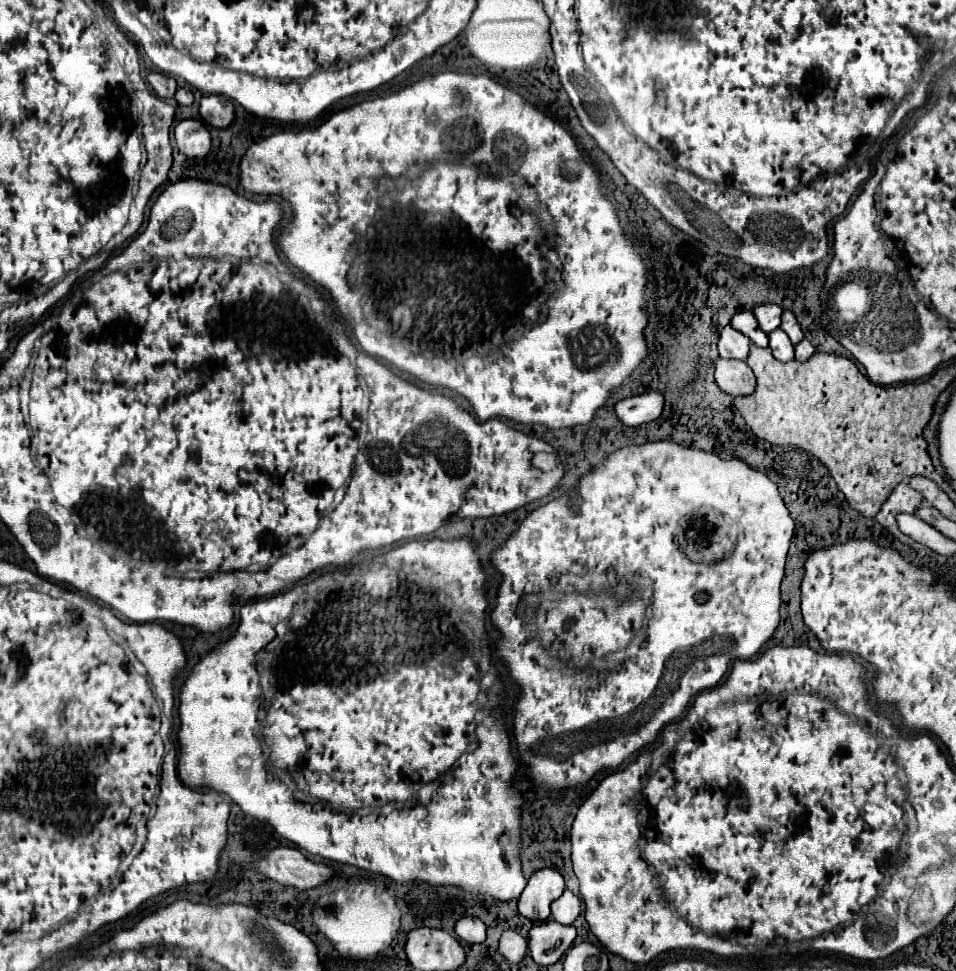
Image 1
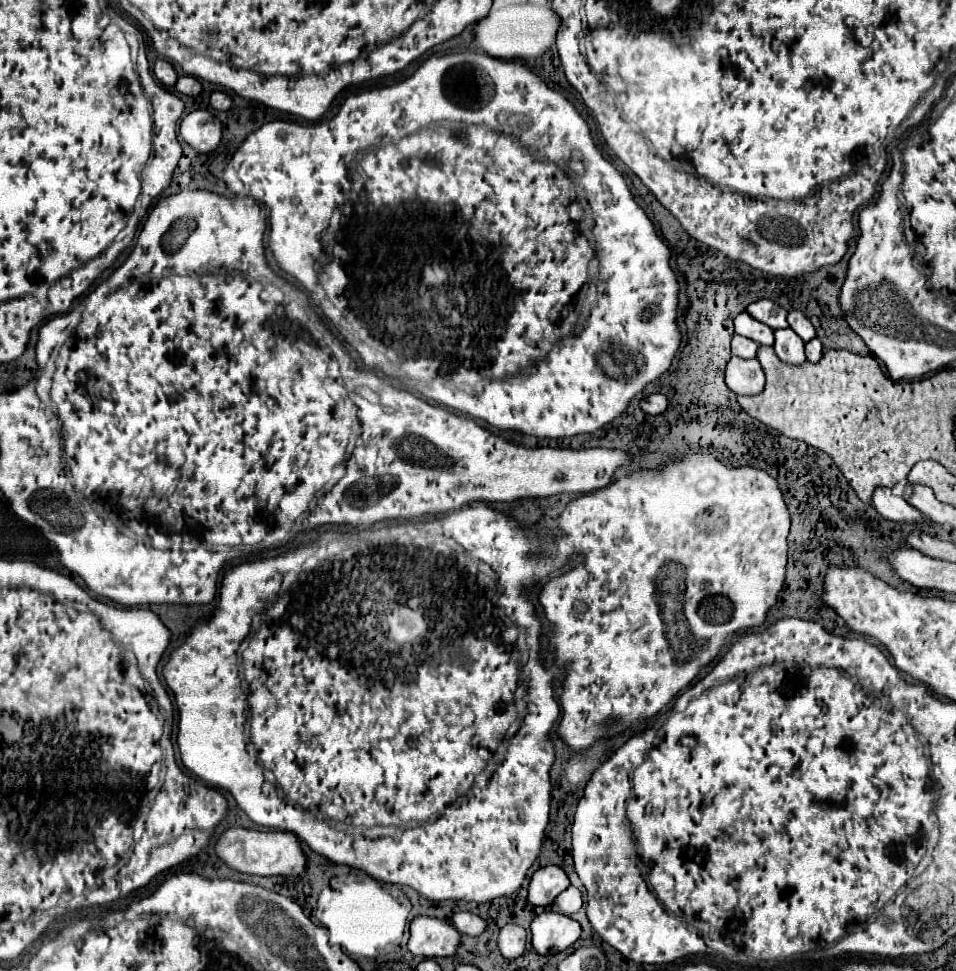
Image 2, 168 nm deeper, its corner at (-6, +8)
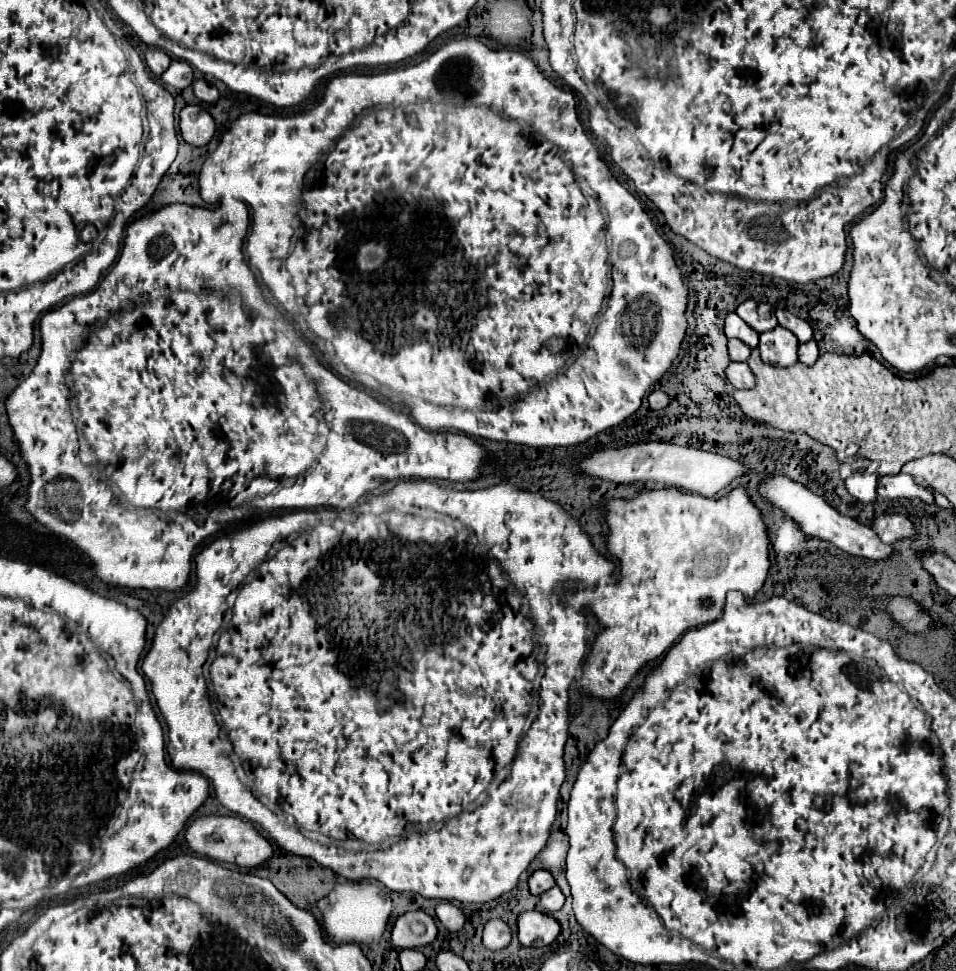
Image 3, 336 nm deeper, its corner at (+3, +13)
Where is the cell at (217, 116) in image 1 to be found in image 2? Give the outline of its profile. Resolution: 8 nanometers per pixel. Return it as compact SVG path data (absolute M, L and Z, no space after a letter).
M213 91L211 97L209 97L209 105L215 109L215 111L229 111L231 105L233 105L233 99L227 91Z

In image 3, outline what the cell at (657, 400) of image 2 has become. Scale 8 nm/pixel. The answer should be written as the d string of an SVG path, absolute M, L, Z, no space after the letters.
M654 390L654 392L648 396L648 404L650 404L652 410L662 410L662 408L666 408L666 406L670 404L670 398L668 398L668 394L662 392L662 390Z

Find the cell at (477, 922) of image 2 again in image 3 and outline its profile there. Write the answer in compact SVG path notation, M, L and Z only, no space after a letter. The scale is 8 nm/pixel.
M438 904L436 906L436 918L442 922L442 926L450 932L458 932L464 926L464 914L452 904Z

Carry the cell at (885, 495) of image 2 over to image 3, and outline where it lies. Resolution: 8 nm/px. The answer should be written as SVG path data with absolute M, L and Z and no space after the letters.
M856 470L846 478L848 492L860 502L874 502L876 500L876 486L878 486L878 478L868 472Z

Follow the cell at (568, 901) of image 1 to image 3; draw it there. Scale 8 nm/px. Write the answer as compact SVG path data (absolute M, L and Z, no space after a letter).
M554 886L554 888L550 888L548 892L544 892L542 896L540 896L540 906L542 906L542 910L544 912L556 912L556 910L560 910L562 908L562 904L564 904L564 894L560 892L560 888L558 886Z

